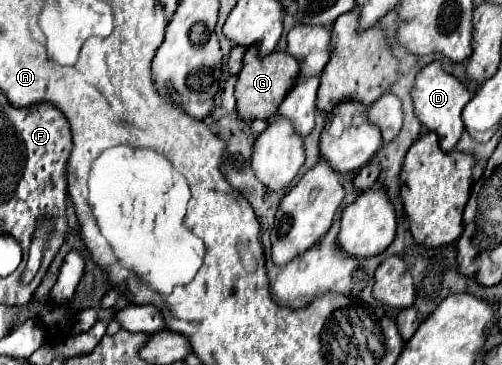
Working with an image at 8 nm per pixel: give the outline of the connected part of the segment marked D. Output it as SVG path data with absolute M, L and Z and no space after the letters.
M434 60L432 64L424 66L420 74L416 76L416 84L412 88L412 98L414 98L414 112L418 120L432 132L438 134L440 138L440 148L444 152L450 152L456 142L460 140L464 132L464 122L462 122L462 108L470 102L472 94L470 90L452 74L448 74L442 68L440 60Z

